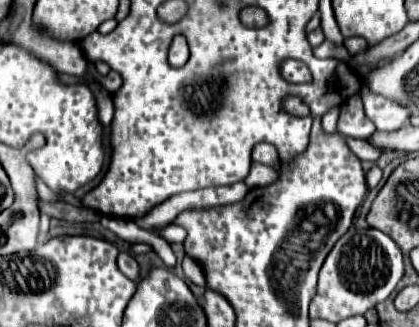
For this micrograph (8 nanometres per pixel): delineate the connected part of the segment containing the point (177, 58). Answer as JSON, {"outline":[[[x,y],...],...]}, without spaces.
{"outline":[[[175,36],[171,50],[169,50],[169,64],[171,66],[183,66],[189,60],[189,48],[187,40],[183,36]]]}

